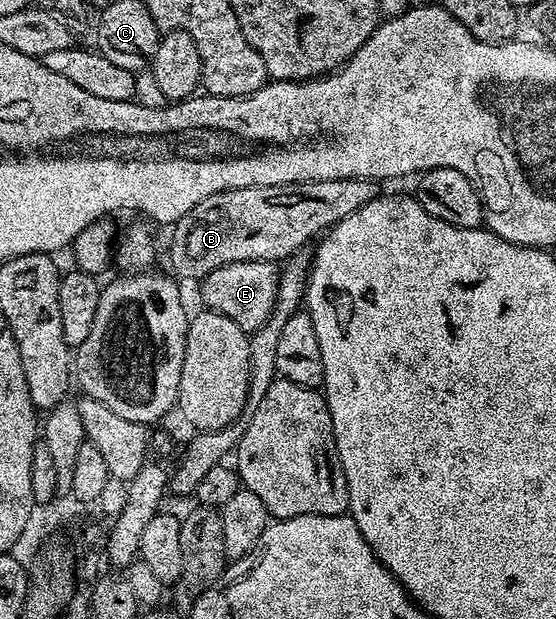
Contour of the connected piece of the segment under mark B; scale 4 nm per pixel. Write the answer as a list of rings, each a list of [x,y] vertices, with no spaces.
[[[346,178],[284,184],[281,188],[235,188],[210,194],[210,198],[202,198],[202,202],[191,208],[171,229],[172,245],[168,248],[171,271],[181,281],[199,282],[223,264],[251,260],[287,261],[299,253],[296,251],[303,244],[321,235],[320,216],[325,225],[331,226],[376,199],[376,188],[377,181]]]

